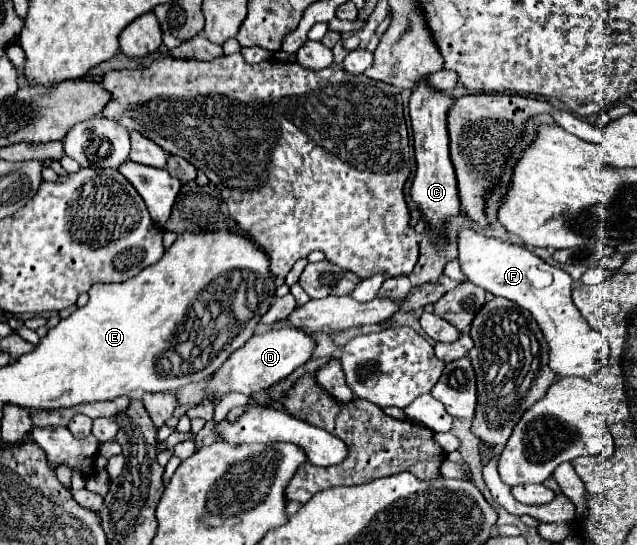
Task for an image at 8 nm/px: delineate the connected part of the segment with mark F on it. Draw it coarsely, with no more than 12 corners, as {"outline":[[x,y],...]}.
{"outline":[[461,227],[469,281],[527,309],[557,379],[593,377],[609,343],[573,279],[523,245]]}

